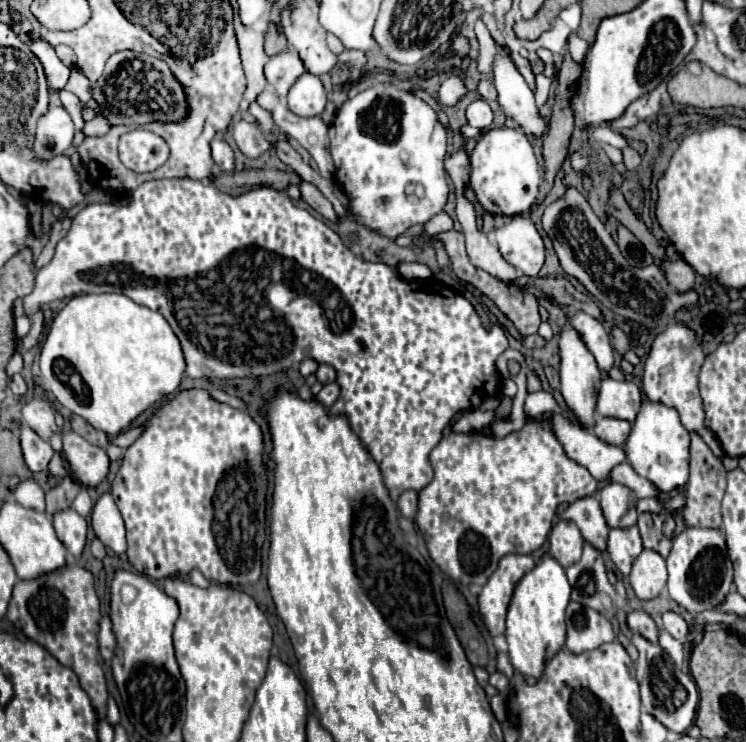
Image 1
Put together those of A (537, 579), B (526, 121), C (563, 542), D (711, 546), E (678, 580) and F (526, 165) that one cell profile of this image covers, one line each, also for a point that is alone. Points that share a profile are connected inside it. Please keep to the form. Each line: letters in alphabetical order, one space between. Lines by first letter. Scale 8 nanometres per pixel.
A
B
C
D E
F

